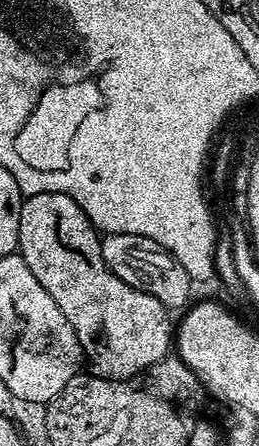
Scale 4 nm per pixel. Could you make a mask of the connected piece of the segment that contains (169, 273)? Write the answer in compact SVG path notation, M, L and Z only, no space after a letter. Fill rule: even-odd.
M104 234L100 243L105 263L115 276L121 278L121 281L132 285L133 289L156 297L157 301L165 305L169 311L175 311L183 306L186 308L190 304L192 275L152 238L137 234Z

